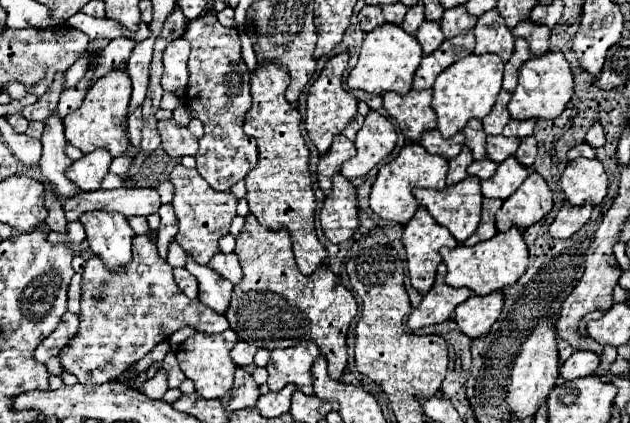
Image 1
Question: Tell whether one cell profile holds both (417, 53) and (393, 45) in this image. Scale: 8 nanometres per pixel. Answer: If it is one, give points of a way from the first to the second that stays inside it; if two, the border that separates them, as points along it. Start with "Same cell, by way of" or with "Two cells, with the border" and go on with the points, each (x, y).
Same cell, by way of (406, 50)

